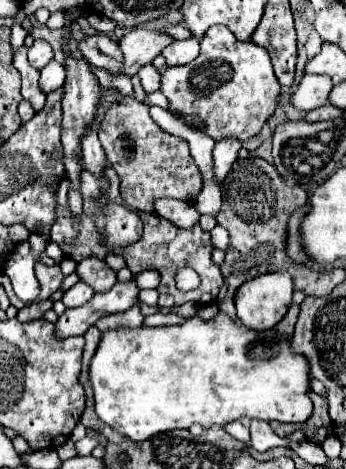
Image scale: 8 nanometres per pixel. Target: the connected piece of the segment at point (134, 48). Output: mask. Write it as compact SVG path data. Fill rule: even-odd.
M133 29L119 43L123 51L123 67L125 75L133 77L141 65L153 63L153 59L175 39L157 29Z

